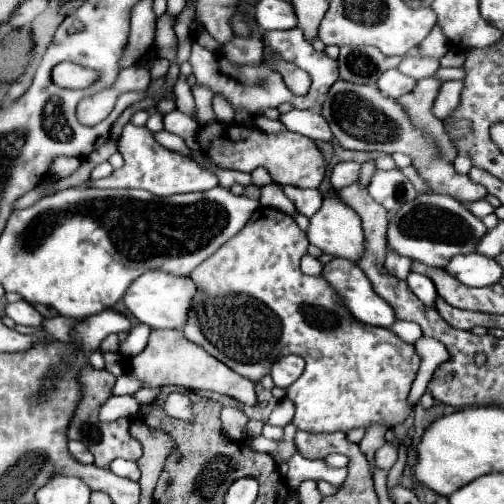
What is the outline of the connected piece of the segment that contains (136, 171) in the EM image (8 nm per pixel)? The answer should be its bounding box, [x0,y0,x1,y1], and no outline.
[85,122,219,196]

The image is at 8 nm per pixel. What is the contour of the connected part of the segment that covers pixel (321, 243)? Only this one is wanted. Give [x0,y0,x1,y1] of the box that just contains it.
[307,196,363,262]

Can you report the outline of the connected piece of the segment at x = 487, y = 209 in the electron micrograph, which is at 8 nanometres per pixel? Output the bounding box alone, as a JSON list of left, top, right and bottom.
[469,198,495,218]

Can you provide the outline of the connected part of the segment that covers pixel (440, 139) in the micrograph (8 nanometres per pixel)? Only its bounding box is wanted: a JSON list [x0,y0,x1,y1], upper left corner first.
[399,78,455,162]

